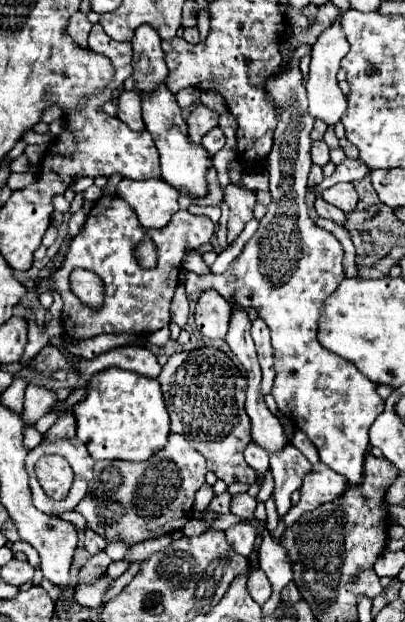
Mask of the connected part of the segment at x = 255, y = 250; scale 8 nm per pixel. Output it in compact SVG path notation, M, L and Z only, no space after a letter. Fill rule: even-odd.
M306 45L298 47L282 71L270 77L266 85L268 95L278 109L274 147L268 155L266 167L272 195L266 217L260 219L260 227L254 237L222 275L188 273L184 287L187 296L194 291L214 289L238 309L256 309L258 317L272 331L276 371L272 397L276 399L280 413L310 437L322 463L344 475L348 485L358 485L362 481L364 459L370 449L368 429L382 413L384 399L376 393L376 385L366 375L358 373L350 361L328 353L316 339L322 301L338 289L346 275L340 241L308 217L304 203L308 189L306 179L312 167L310 131L314 125L314 117L306 113L308 101L300 71L300 57L306 51Z

